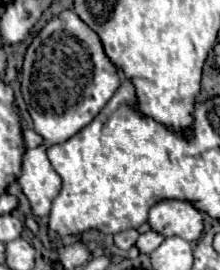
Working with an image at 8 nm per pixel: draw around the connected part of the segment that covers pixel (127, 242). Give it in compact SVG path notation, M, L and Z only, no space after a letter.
M127 229L127 231L121 231L121 233L117 233L117 235L115 235L115 245L117 245L121 251L129 251L129 249L135 245L137 237L139 237L137 229Z

